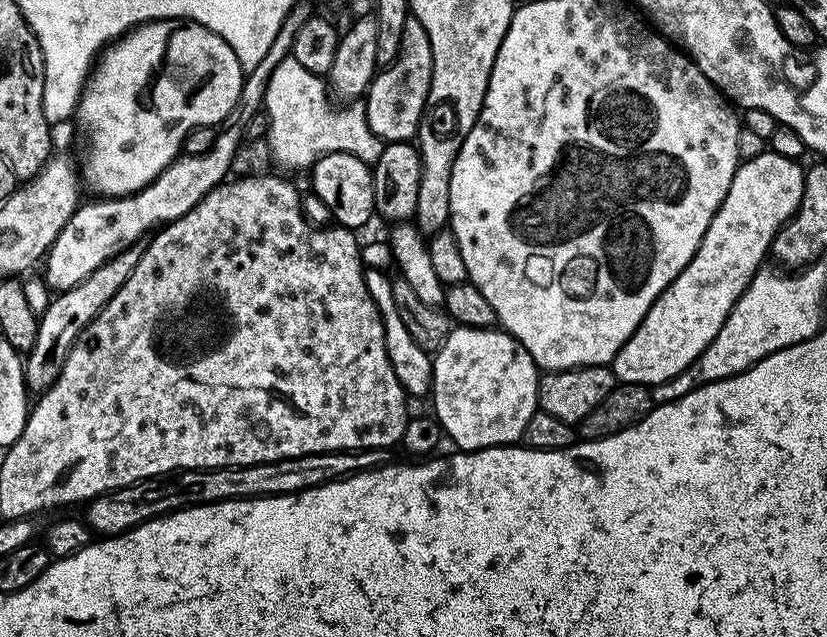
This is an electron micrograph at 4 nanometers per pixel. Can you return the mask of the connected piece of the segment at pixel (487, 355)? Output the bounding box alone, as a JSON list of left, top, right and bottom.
[430,327,538,453]

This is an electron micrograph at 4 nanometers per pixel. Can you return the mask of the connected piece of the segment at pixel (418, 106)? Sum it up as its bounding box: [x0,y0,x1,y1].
[364,16,433,143]

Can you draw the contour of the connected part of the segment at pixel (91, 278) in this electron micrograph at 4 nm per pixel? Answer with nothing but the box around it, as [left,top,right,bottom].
[24,247,140,394]

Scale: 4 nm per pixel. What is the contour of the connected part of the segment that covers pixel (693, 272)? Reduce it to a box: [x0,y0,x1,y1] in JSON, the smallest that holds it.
[610,150,805,386]

